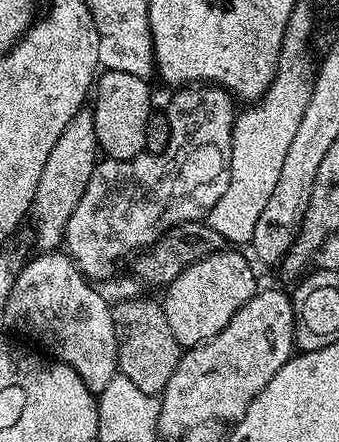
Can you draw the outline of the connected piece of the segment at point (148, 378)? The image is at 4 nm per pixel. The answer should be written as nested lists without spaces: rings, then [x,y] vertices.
[[[137,298],[111,305],[118,346],[119,375],[130,378],[138,390],[145,394],[159,397],[163,393],[166,382],[170,382],[174,370],[178,370],[178,362],[182,349],[178,338],[170,330],[170,322],[166,322],[163,303]]]

